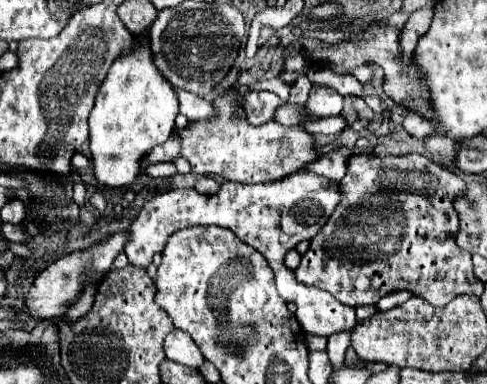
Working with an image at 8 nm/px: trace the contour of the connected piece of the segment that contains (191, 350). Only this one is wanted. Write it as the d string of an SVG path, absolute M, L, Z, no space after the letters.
M173 329L165 339L165 355L177 363L189 365L189 367L201 367L203 355L197 345L193 345L193 339L179 329Z

